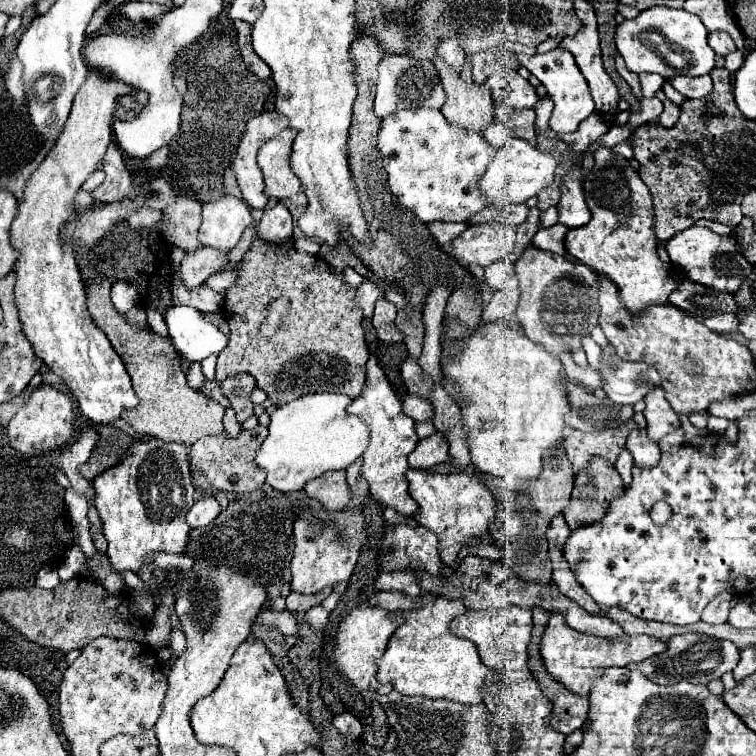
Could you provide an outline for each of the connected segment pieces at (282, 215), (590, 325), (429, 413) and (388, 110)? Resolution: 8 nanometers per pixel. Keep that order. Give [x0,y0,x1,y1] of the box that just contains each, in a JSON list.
[[259,202,293,244],[515,246,599,354],[403,395,433,422],[375,54,445,118]]

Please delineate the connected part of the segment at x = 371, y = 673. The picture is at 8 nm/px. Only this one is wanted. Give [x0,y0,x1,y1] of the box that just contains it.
[333,608,401,691]

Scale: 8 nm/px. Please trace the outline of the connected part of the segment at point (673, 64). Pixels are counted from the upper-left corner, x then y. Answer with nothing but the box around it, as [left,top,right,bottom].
[615,6,715,80]

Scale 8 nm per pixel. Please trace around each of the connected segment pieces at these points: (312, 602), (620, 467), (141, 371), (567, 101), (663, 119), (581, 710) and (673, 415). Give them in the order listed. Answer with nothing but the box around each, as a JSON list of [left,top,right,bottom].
[[287,588,333,612],[617,450,633,486],[87,276,225,446],[517,50,595,132],[655,90,681,126],[529,608,589,734],[645,388,681,442]]

